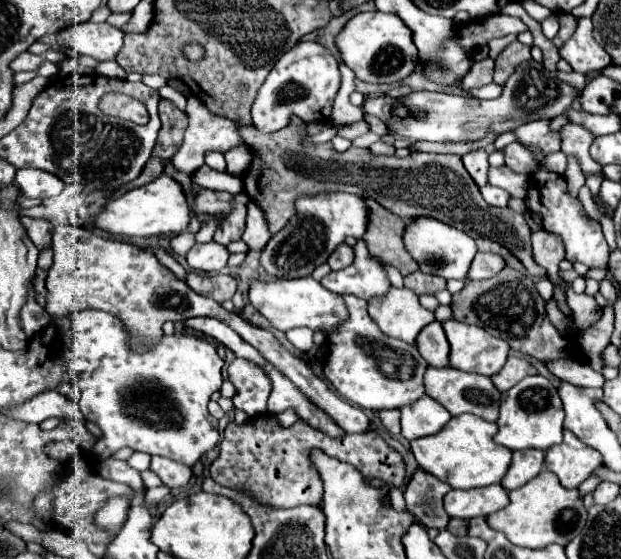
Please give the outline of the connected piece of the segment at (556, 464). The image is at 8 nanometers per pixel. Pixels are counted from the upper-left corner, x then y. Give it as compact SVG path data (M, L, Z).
M564 431L564 441L546 451L546 469L554 471L566 489L576 489L598 467L602 467L602 455L584 445L572 431Z

